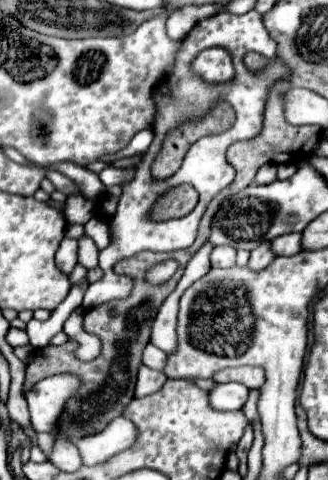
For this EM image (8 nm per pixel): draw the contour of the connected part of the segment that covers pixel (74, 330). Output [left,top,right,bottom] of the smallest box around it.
[63,307,83,341]

